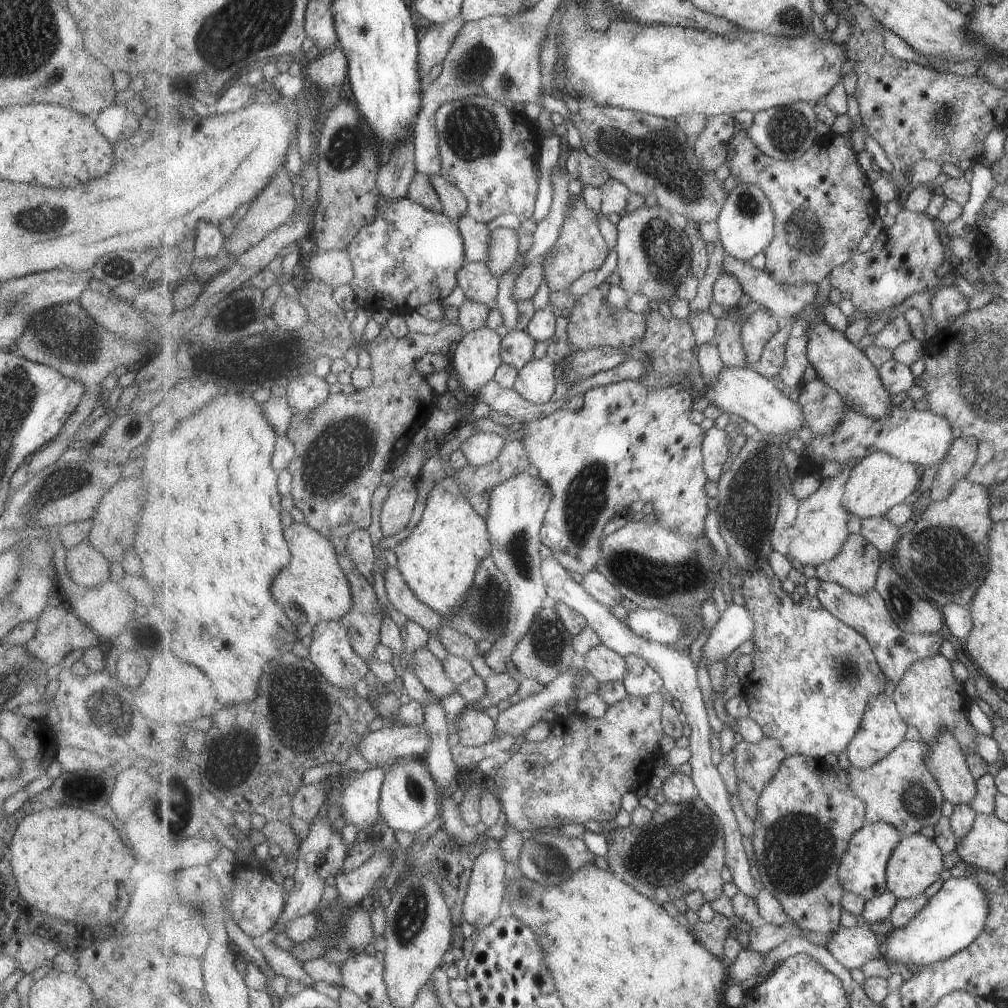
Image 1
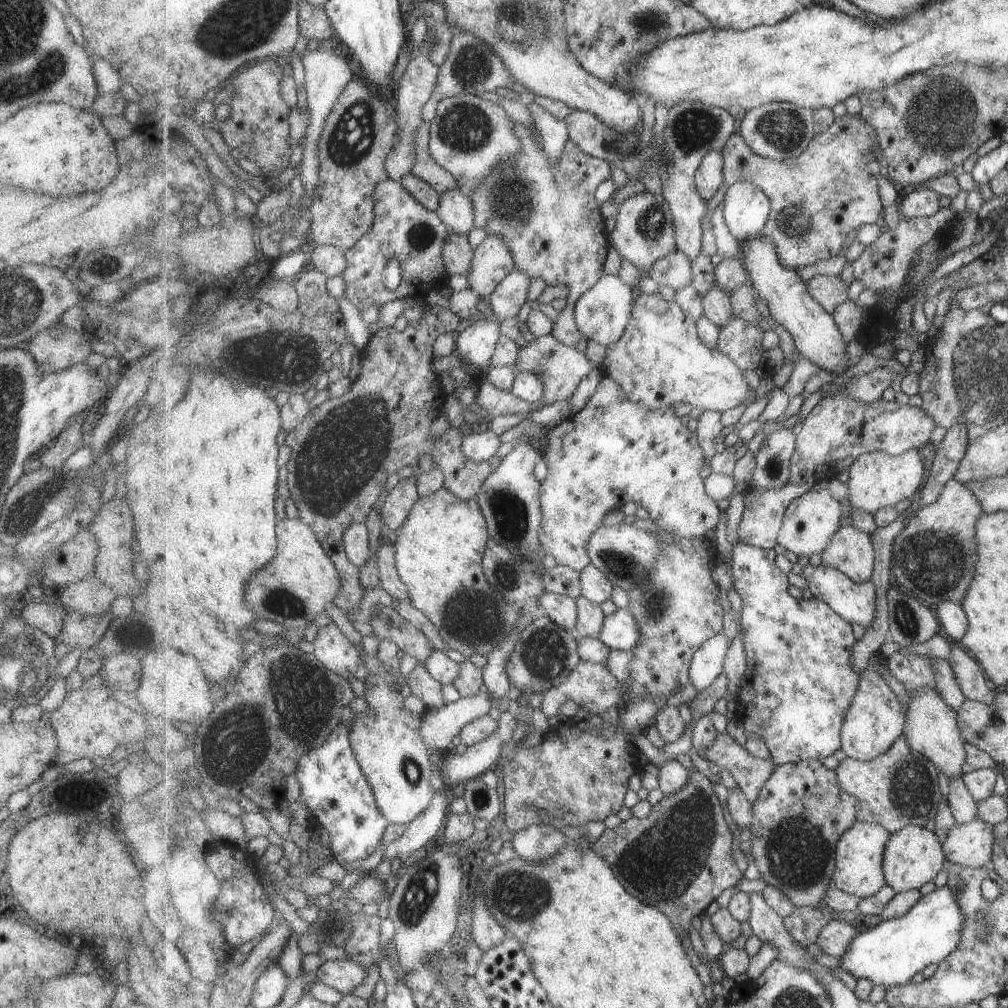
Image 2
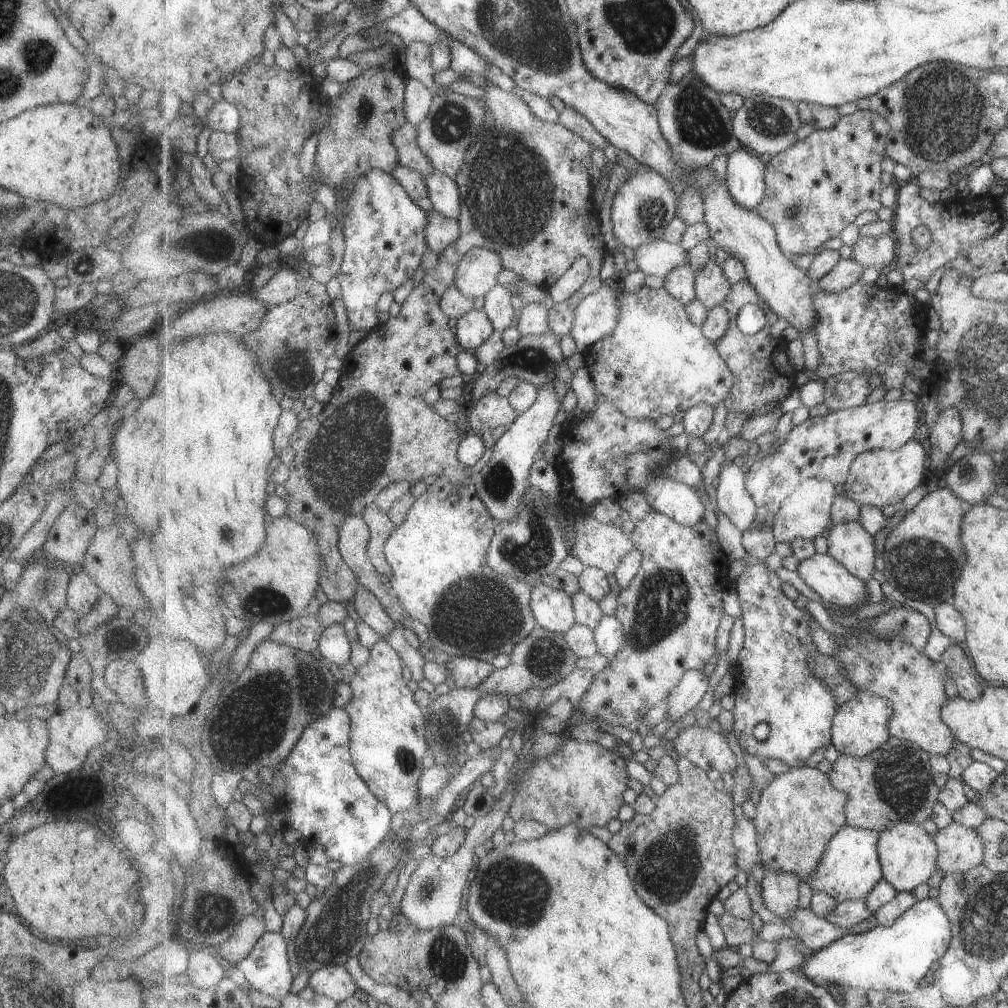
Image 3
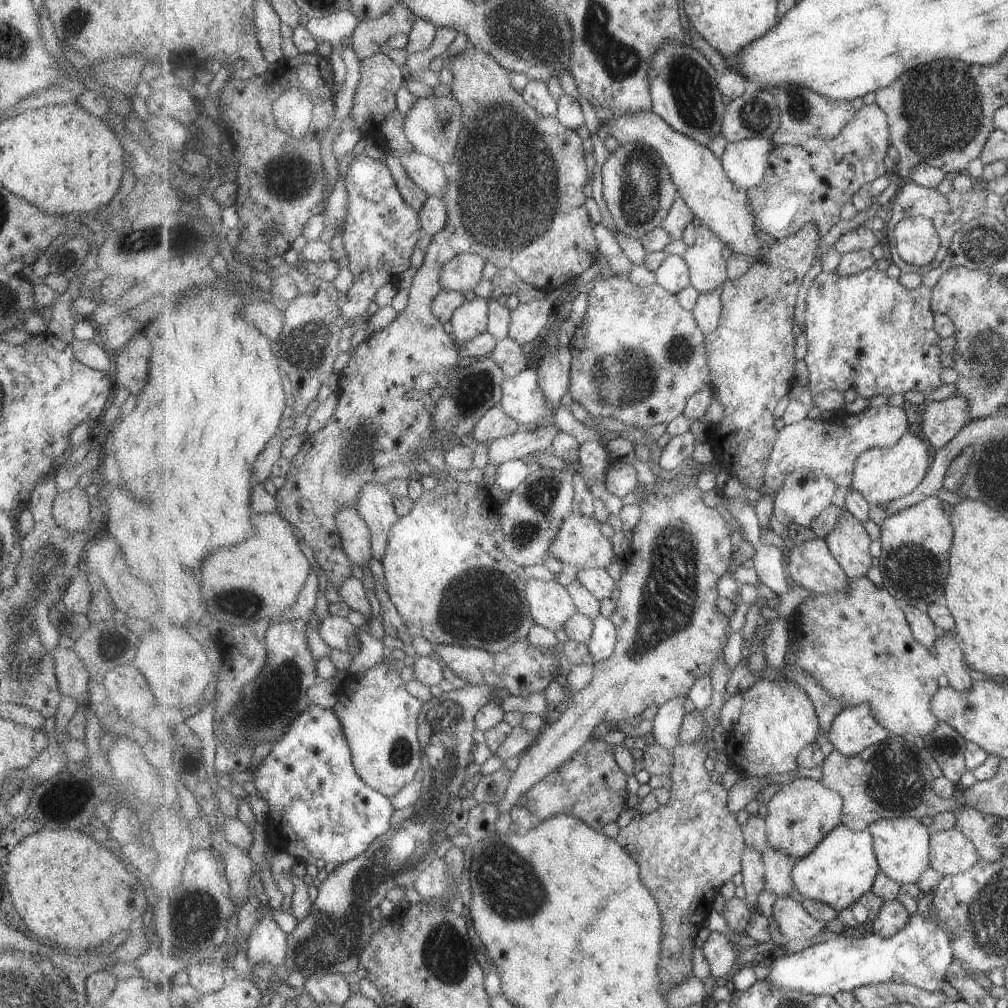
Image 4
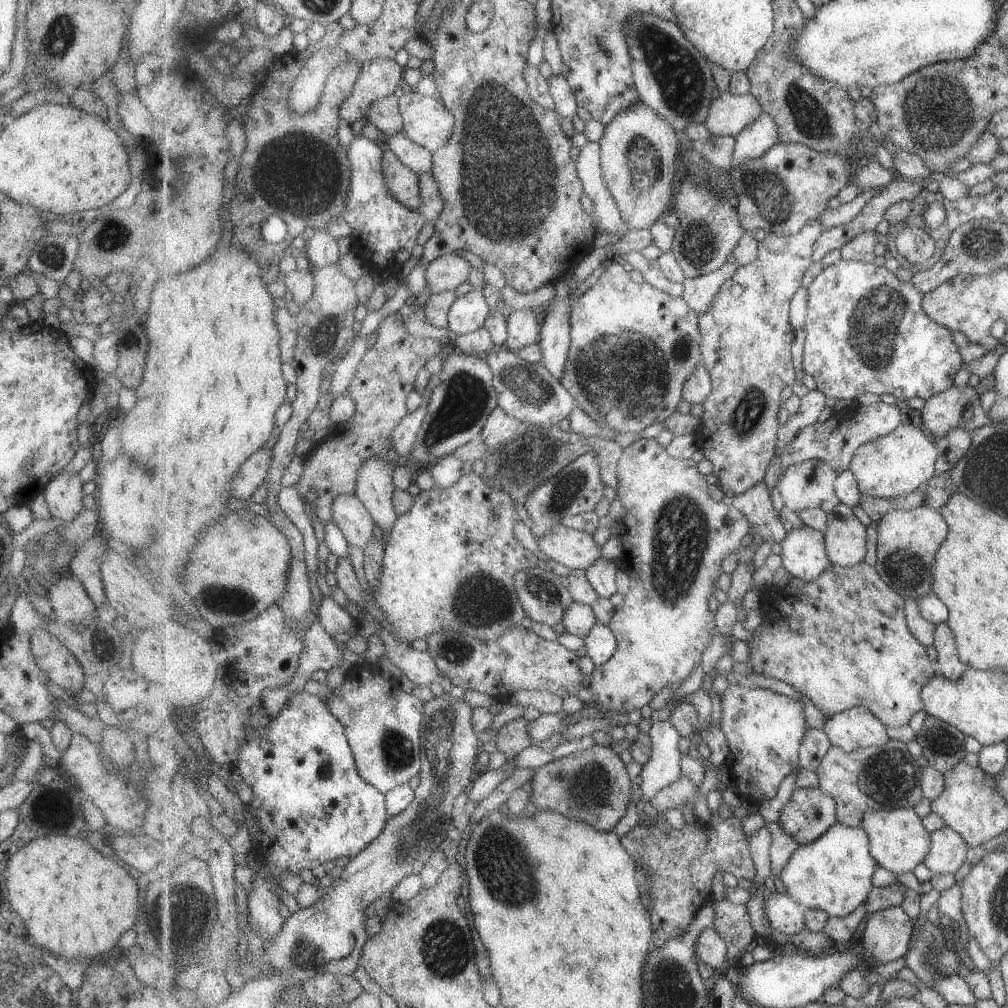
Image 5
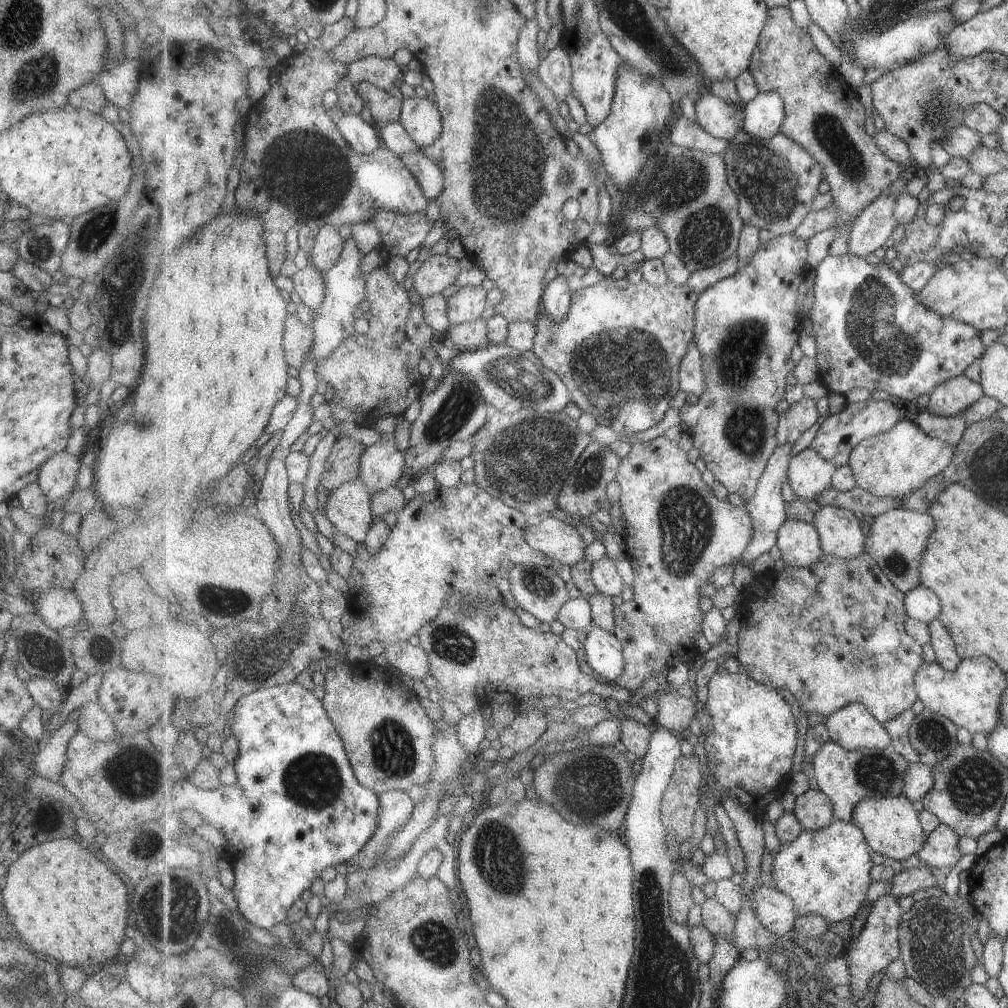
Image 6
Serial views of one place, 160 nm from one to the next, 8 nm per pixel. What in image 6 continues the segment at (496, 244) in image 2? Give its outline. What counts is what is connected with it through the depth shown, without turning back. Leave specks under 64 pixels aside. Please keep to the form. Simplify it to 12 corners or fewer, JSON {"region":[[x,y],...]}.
{"region":[[430,255],[413,276],[425,299],[451,286],[461,264],[448,256]]}

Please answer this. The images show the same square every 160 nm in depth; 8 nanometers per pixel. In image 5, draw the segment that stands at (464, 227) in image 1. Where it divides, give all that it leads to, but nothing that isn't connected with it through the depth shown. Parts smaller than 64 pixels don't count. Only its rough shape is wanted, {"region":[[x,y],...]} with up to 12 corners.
{"region":[[405,132],[388,146],[419,178],[433,174],[434,154]]}

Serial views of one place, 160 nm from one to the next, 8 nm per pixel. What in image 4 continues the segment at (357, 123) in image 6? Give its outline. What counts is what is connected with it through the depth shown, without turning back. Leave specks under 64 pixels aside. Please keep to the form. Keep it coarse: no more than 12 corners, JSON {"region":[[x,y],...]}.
{"region":[[384,159],[344,166],[347,326],[411,265],[423,228]]}

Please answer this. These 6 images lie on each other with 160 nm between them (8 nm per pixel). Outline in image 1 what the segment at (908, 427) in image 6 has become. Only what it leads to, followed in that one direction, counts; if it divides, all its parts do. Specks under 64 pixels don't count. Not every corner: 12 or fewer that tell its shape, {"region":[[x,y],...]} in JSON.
{"region":[[877,451],[854,467],[844,507],[860,520],[914,498],[920,468]]}

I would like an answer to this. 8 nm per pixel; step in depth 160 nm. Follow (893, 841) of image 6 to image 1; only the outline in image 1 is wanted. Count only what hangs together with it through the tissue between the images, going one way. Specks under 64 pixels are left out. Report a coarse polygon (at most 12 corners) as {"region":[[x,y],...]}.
{"region":[[921,832],[888,862],[888,890],[910,899],[932,889],[944,850]]}

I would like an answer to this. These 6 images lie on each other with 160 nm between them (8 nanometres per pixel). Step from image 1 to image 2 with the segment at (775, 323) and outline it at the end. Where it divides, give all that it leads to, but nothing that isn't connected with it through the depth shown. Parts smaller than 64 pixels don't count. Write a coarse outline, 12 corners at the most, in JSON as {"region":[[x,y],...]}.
{"region":[[731,317],[718,349],[743,370],[757,372],[763,330]]}

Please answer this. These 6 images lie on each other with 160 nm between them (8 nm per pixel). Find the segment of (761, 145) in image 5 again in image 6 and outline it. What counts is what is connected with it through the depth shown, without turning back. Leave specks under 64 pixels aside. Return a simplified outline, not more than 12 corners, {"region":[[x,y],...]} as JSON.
{"region":[[759,93],[744,108],[746,139],[770,139],[785,120],[784,98]]}

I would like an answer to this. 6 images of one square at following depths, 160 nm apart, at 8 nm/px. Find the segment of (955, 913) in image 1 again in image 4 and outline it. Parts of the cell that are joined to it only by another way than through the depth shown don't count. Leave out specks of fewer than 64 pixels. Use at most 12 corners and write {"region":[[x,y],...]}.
{"region":[[915,913],[891,938],[839,934],[771,957],[782,991],[950,991],[954,948]]}

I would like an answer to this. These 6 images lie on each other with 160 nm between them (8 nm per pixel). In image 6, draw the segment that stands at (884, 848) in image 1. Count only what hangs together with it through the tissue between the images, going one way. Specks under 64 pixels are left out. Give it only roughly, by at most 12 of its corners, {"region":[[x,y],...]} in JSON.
{"region":[[852,821],[781,844],[774,887],[830,926],[867,902],[871,850]]}

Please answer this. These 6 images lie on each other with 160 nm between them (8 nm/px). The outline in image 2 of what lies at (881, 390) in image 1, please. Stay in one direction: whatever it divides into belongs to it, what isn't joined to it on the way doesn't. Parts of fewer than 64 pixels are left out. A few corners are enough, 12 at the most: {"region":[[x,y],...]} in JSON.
{"region":[[763,234],[739,244],[758,296],[801,357],[837,376],[840,326]]}

